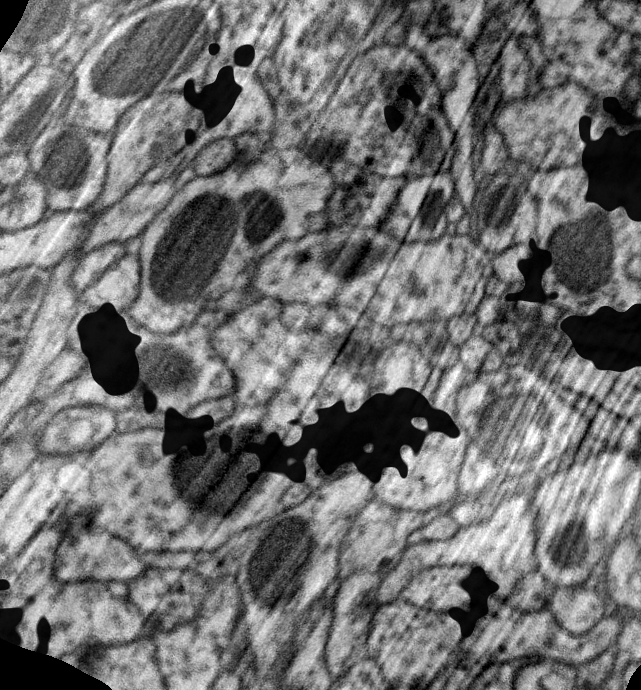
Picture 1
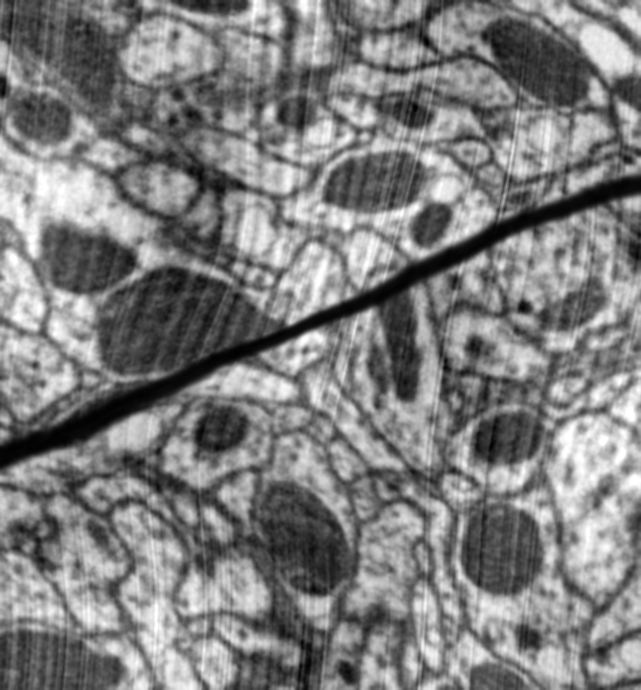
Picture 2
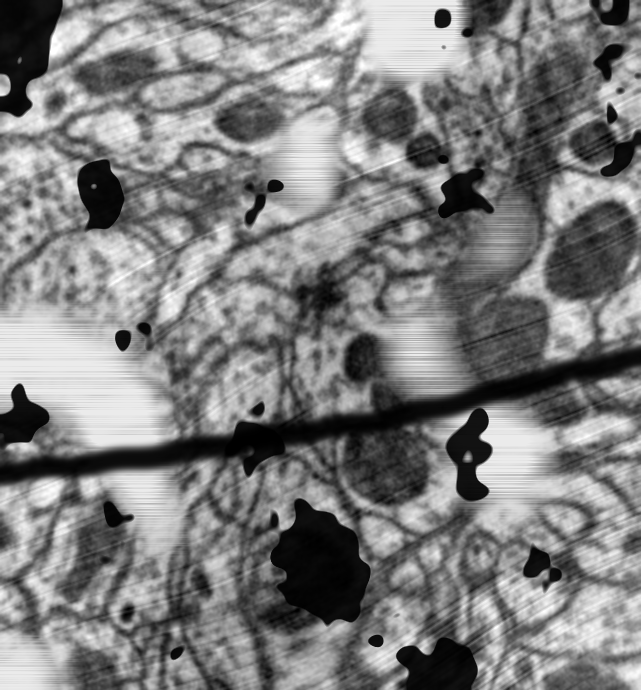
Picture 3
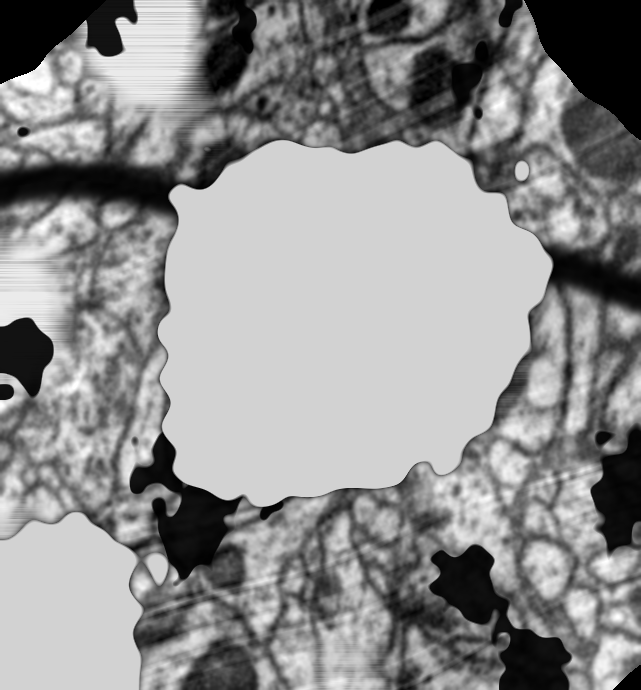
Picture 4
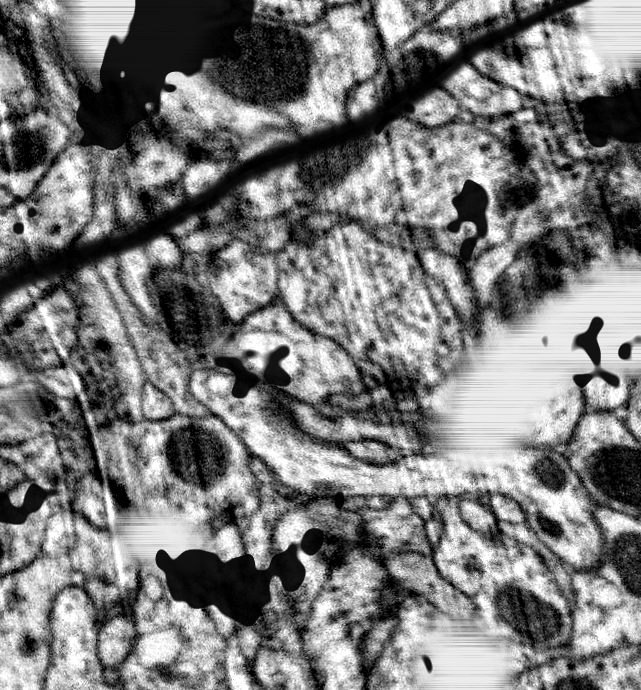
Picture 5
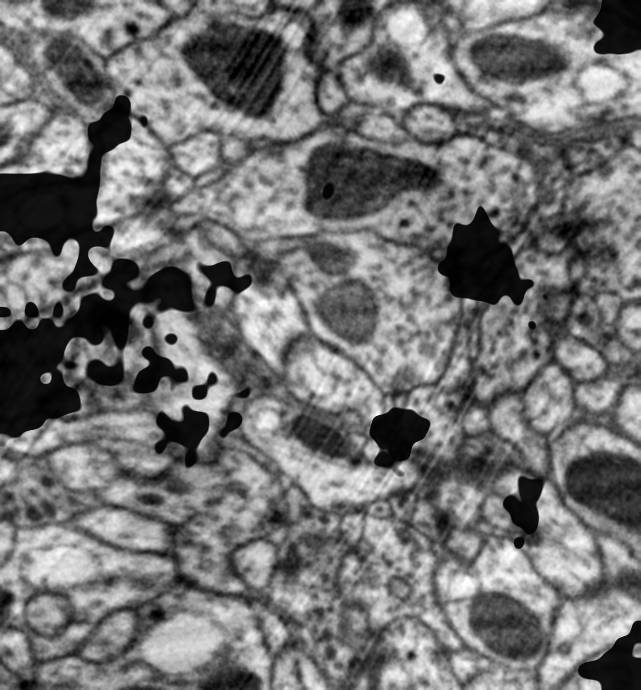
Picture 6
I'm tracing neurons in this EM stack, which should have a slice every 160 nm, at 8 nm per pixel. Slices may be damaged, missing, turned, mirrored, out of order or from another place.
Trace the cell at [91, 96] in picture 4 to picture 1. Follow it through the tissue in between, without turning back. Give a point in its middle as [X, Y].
[9, 170]

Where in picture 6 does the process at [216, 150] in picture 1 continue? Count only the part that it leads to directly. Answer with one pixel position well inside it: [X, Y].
[430, 125]

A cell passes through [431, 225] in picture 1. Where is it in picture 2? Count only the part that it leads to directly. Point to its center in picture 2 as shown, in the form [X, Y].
[469, 339]

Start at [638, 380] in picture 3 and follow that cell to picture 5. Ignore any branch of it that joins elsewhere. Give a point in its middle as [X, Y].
[65, 382]

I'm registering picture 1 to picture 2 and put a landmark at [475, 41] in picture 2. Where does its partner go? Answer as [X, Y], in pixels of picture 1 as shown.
[108, 109]

